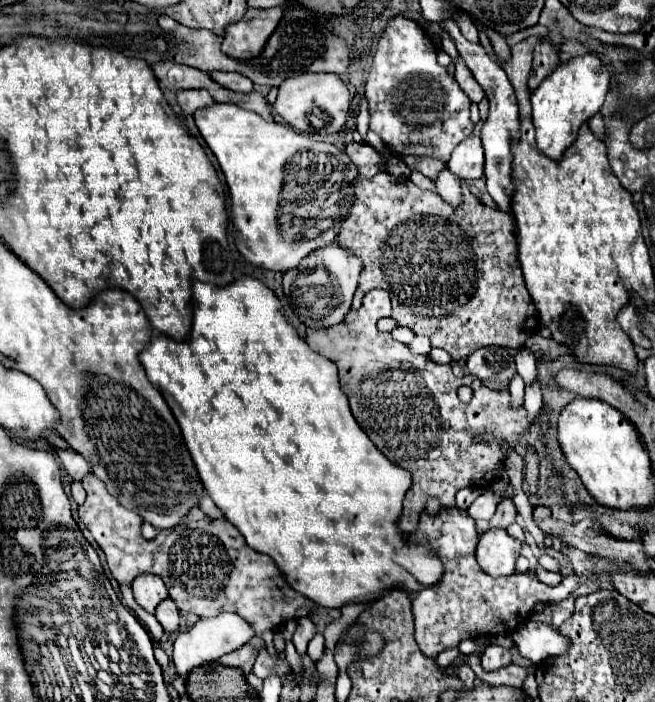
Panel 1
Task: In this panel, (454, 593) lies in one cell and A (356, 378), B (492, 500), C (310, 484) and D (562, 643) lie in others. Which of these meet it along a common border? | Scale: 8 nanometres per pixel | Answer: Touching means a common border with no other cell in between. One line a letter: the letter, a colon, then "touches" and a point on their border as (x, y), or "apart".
A: touches (417, 525)
B: touches (469, 515)
C: touches (434, 555)
D: touches (519, 625)

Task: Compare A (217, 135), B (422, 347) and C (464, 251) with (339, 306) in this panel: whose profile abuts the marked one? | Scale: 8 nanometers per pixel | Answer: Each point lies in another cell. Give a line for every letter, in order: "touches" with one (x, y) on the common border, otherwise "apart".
A: touches (304, 258)
B: apart
C: touches (360, 270)

